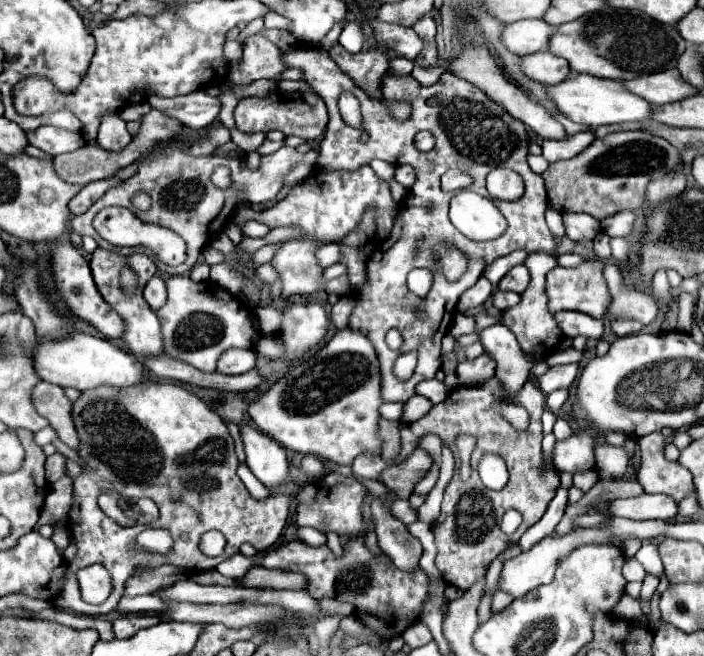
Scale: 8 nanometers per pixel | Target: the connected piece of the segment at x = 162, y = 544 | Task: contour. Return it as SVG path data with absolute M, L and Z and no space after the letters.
M146 528L136 536L136 546L150 554L168 554L174 546L174 540L164 528Z

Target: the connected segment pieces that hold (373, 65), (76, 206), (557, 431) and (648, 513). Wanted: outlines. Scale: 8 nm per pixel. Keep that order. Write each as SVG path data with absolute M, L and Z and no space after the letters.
M340 44L330 50L331 58L342 72L346 72L354 84L370 98L382 98L382 78L388 70L388 60L380 50L366 50L358 54L346 52Z
M110 178L110 180L96 180L86 184L72 200L70 200L70 210L72 214L82 214L84 210L88 210L96 200L100 200L110 188L122 184L122 180L118 178Z
M558 418L558 420L556 420L556 424L554 424L554 436L556 436L556 440L564 440L564 438L570 438L572 434L574 434L574 432L572 432L570 424L568 424L566 420Z
M640 494L634 498L618 498L606 504L608 516L622 516L630 520L670 520L678 514L676 500L662 494Z

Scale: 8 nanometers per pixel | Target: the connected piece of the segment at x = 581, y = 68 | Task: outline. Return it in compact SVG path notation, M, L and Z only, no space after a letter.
M602 8L558 26L558 30L550 36L548 50L554 56L566 58L572 72L586 72L612 80L630 80L642 74L674 68L680 54L686 50L686 42L674 26L658 22L638 10Z

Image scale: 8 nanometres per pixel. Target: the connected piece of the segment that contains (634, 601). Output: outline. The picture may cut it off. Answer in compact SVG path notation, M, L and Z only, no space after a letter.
M622 592L618 604L614 606L612 610L618 618L630 618L630 620L636 620L638 616L642 616L642 608L640 608L640 600L638 598L632 598L630 594Z

